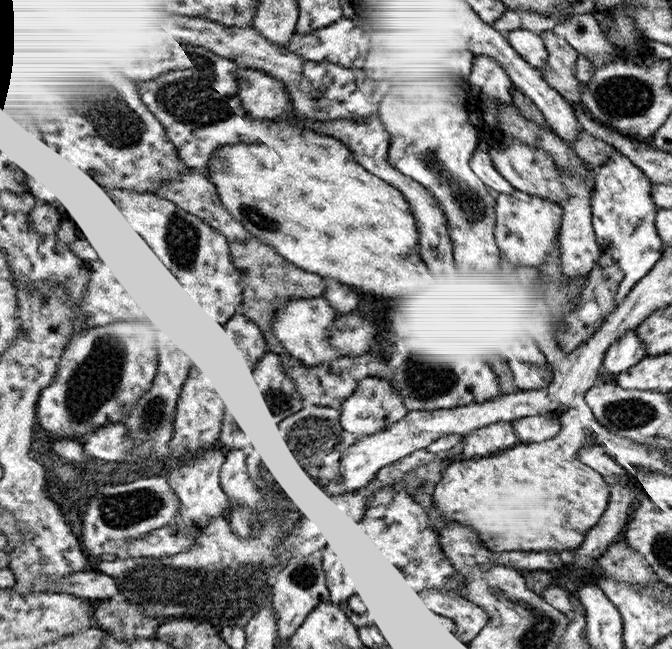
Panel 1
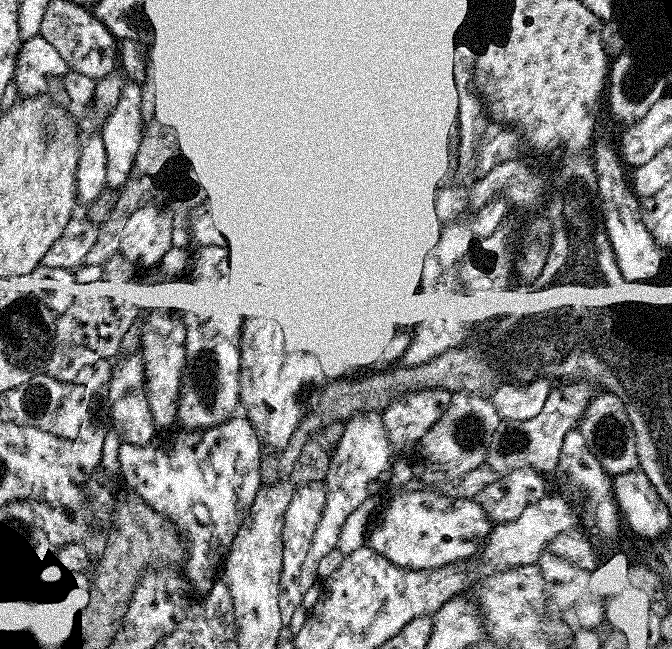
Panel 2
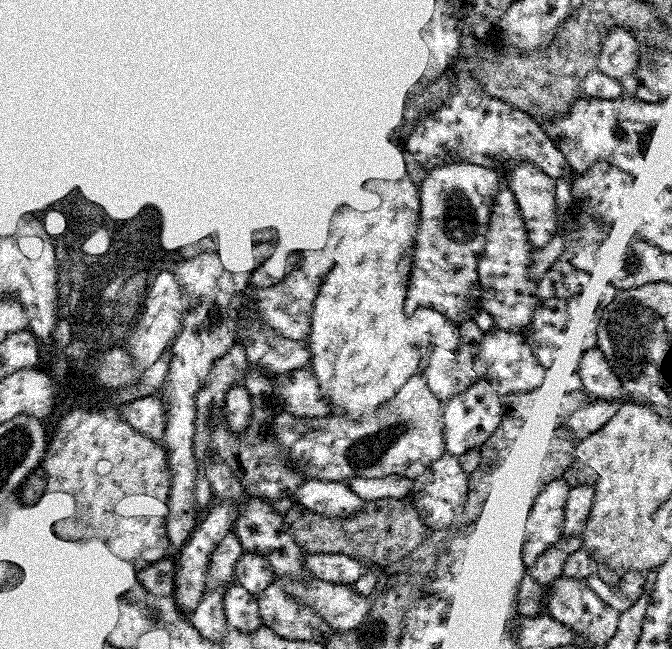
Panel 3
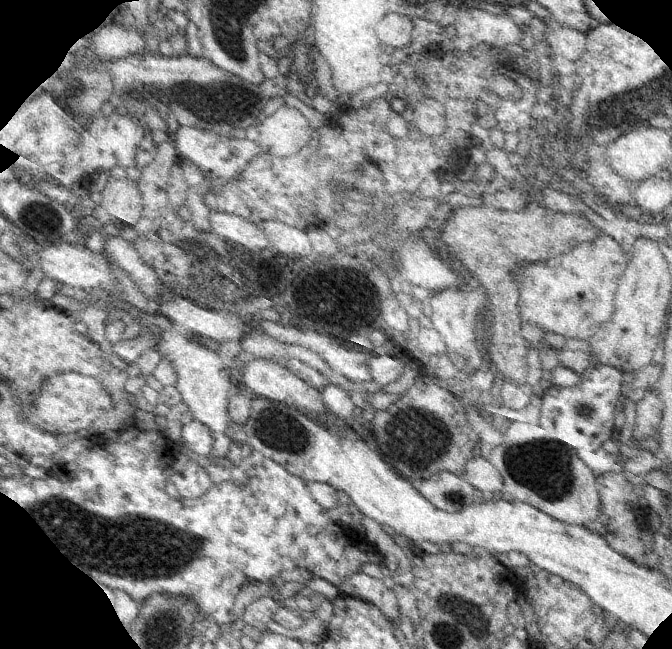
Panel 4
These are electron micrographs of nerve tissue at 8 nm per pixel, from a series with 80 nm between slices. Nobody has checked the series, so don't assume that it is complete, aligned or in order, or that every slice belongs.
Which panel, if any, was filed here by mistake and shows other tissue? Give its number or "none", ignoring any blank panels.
4

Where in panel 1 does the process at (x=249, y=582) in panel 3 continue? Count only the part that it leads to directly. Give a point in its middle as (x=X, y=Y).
(x=627, y=352)

